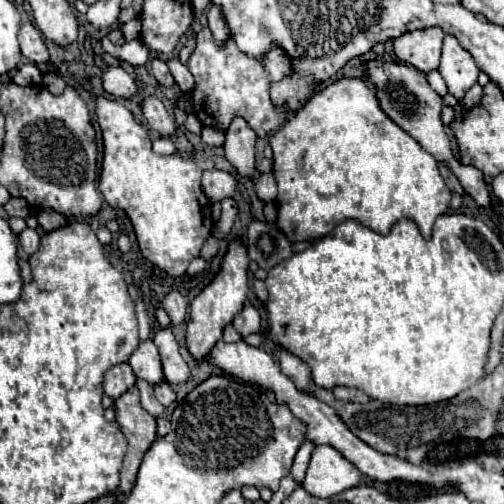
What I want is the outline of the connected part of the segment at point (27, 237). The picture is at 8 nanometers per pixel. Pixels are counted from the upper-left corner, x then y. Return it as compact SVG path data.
M24 229L24 231L18 235L18 241L20 241L24 253L32 255L32 253L38 249L38 245L40 245L40 235L38 235L34 229Z

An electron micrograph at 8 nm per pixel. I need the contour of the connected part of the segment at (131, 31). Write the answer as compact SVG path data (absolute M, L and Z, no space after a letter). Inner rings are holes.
M136 17L136 19L128 21L128 23L124 23L124 25L122 25L122 33L124 33L126 41L138 39L138 35L140 35L140 27L142 27L142 17Z

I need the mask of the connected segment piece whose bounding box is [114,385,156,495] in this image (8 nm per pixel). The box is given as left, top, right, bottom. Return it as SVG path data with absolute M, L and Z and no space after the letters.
M136 385L130 387L122 397L118 397L114 401L114 407L116 421L128 437L124 467L120 471L120 491L128 495L136 481L136 473L144 459L144 453L156 439L156 419L146 409L142 409Z

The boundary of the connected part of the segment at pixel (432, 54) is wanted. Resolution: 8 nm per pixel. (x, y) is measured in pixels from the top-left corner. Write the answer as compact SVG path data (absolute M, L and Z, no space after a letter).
M440 27L420 29L404 33L394 39L394 53L402 63L414 65L418 71L438 69L444 43L444 31Z

